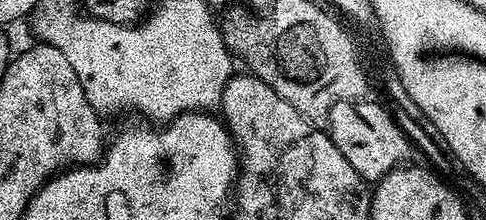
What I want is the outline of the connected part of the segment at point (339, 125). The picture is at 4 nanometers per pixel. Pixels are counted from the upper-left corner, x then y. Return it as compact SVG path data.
M343 101L332 105L328 116L328 134L336 149L344 153L348 165L367 181L383 179L410 155L410 143L398 123L378 103L367 101Z

